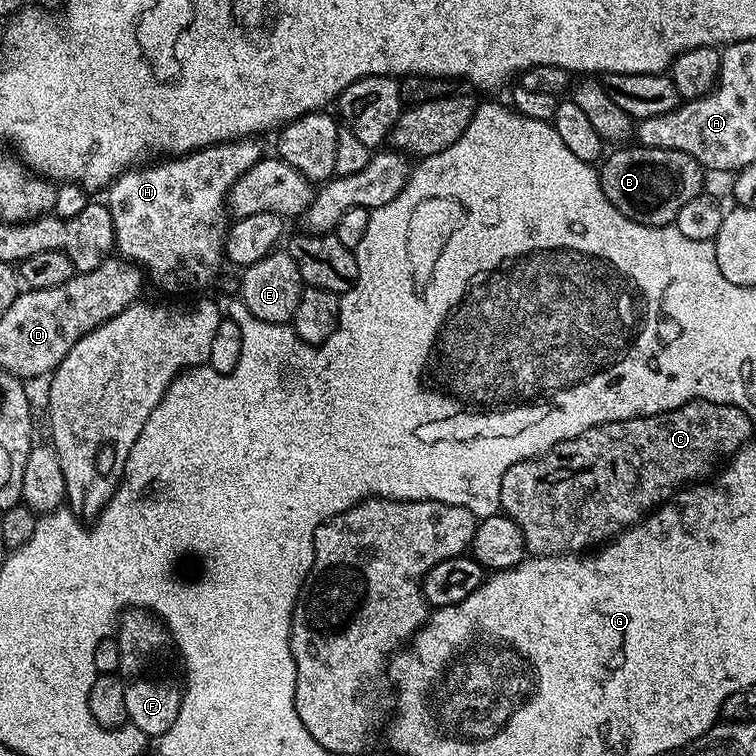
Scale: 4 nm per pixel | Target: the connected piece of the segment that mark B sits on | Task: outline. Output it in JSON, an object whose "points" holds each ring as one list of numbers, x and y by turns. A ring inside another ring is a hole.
{"points":[[632,146,617,147,603,157,598,168,600,191,606,194,609,205,619,215,646,226,663,228,671,225,678,210,682,210,682,206,690,202,690,198,705,191,705,168,697,160,690,158,690,154,682,154,682,150,628,147]]}

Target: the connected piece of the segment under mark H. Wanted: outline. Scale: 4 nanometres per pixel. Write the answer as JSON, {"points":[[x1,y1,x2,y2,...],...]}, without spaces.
{"points":[[249,138,229,140,227,144,211,144,209,148,199,148,197,152,185,152,182,156,160,158,148,162,152,164,130,168,116,177,106,189,110,218,114,218,115,251,143,269,147,279,151,283,153,280,164,292,203,293,200,291,215,282,220,264,225,263,224,238,230,223,226,215,228,195,234,182,238,182,246,170,262,159,260,142,259,139]]}

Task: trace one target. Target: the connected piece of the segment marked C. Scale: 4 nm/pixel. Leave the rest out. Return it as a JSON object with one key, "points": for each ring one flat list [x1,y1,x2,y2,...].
{"points":[[691,400,674,410,653,416,635,416,629,420,599,424,574,438,558,442,534,458,510,466,510,470,502,474,500,506,503,515,518,522,524,535,524,547,531,555,580,554,632,528,681,488,711,477,716,463,731,461,737,450,753,439,752,428,753,420,738,410,738,406,705,400]]}

